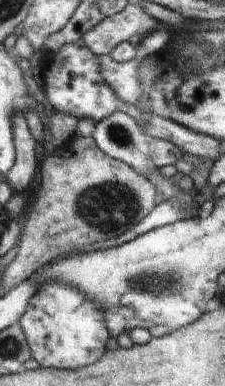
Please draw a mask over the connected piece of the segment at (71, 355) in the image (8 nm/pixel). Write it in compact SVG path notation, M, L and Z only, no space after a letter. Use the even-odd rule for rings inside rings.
M48 281L29 301L19 320L32 358L39 367L77 370L95 364L106 352L110 335L104 311L75 286Z

